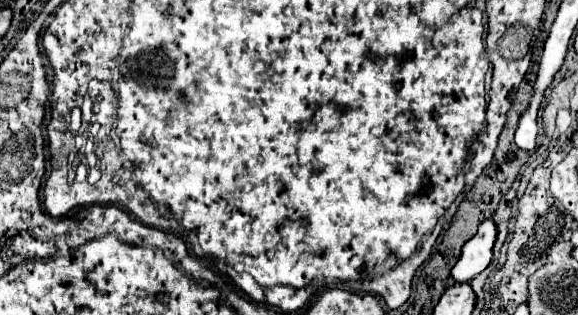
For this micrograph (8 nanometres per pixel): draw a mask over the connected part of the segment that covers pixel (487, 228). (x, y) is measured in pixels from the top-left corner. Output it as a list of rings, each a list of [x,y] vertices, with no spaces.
[[[486,219],[478,227],[478,233],[462,247],[462,255],[452,269],[452,279],[456,283],[472,281],[478,273],[482,273],[490,265],[494,239],[496,239],[496,225],[492,223],[492,219]]]

